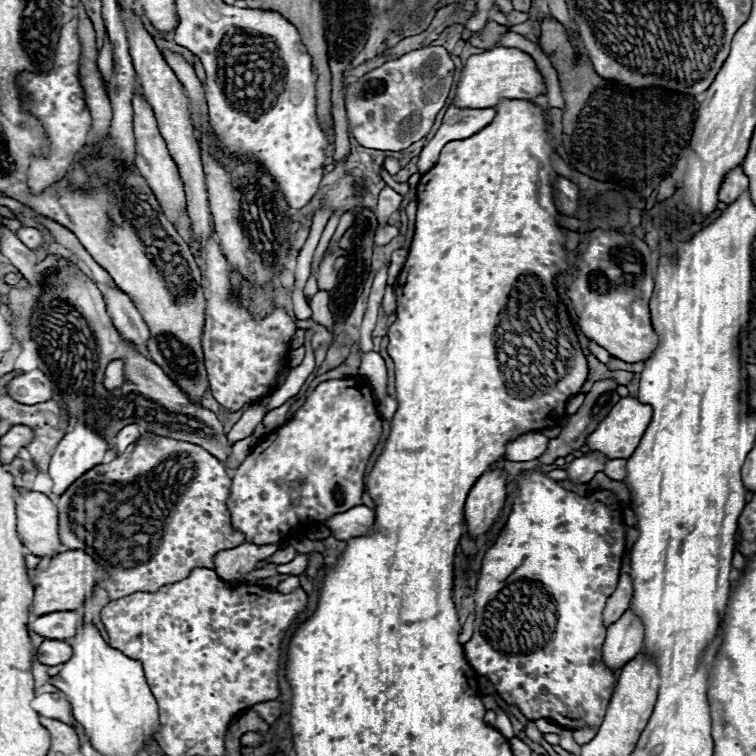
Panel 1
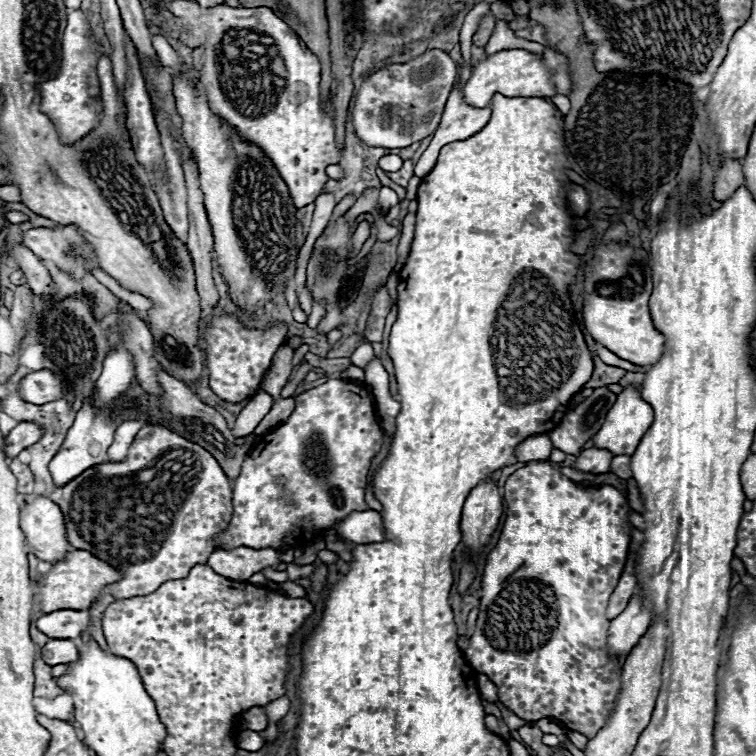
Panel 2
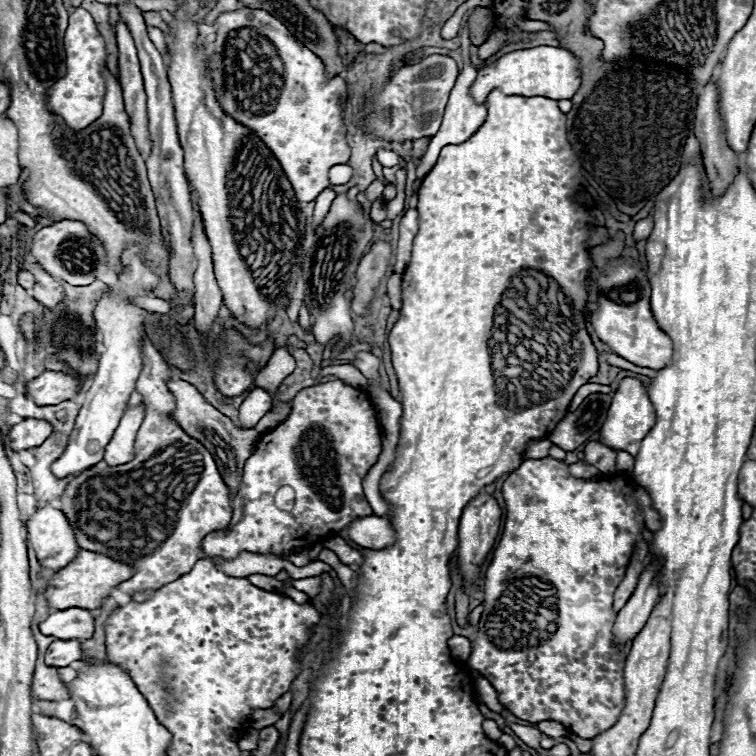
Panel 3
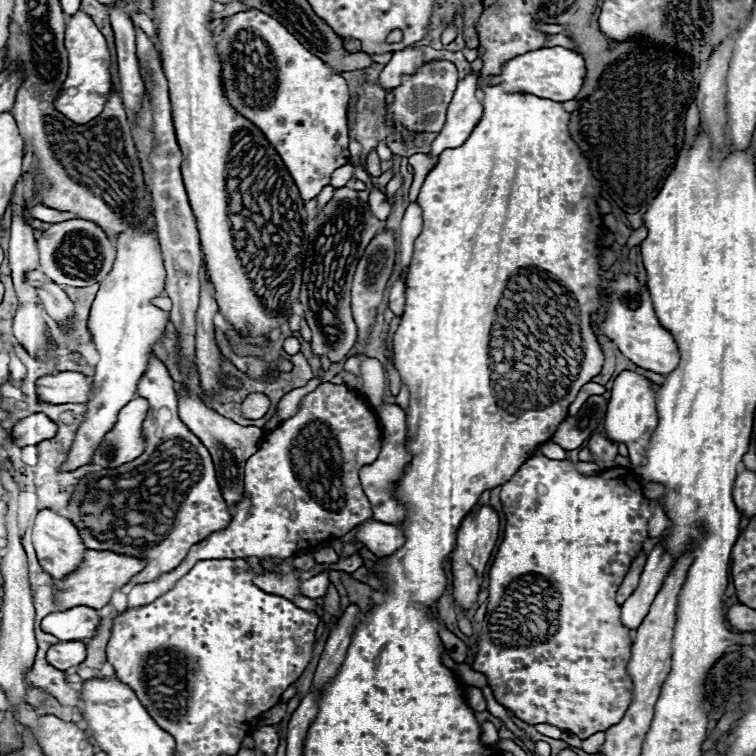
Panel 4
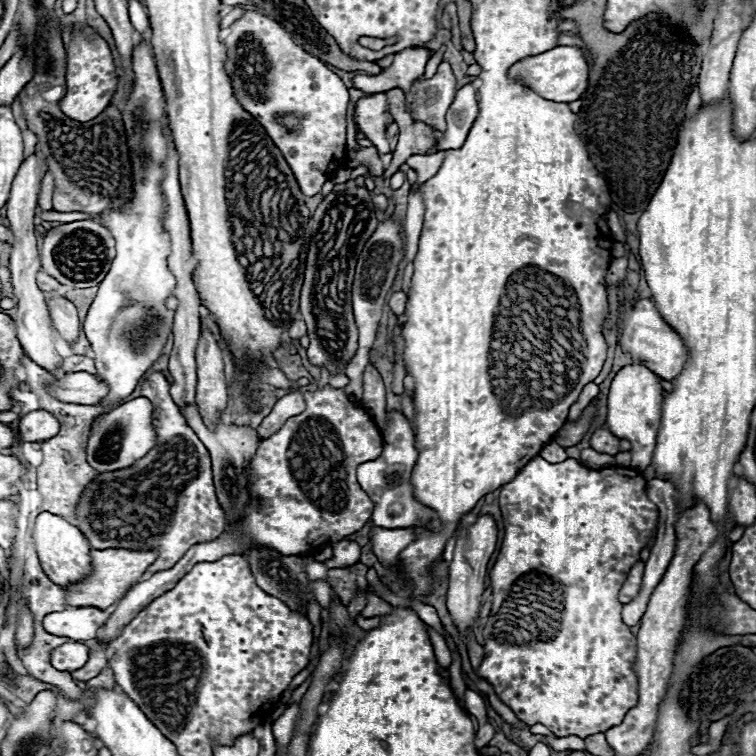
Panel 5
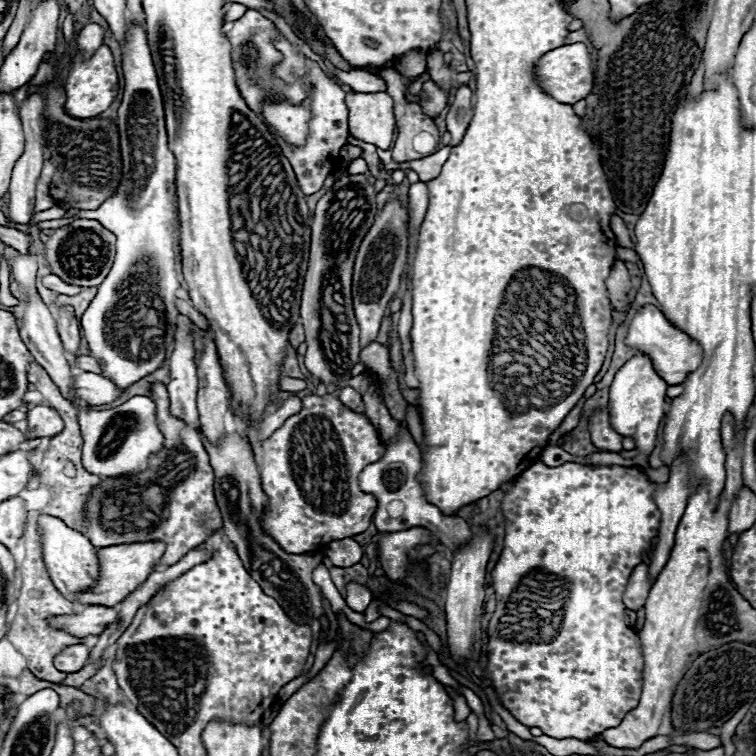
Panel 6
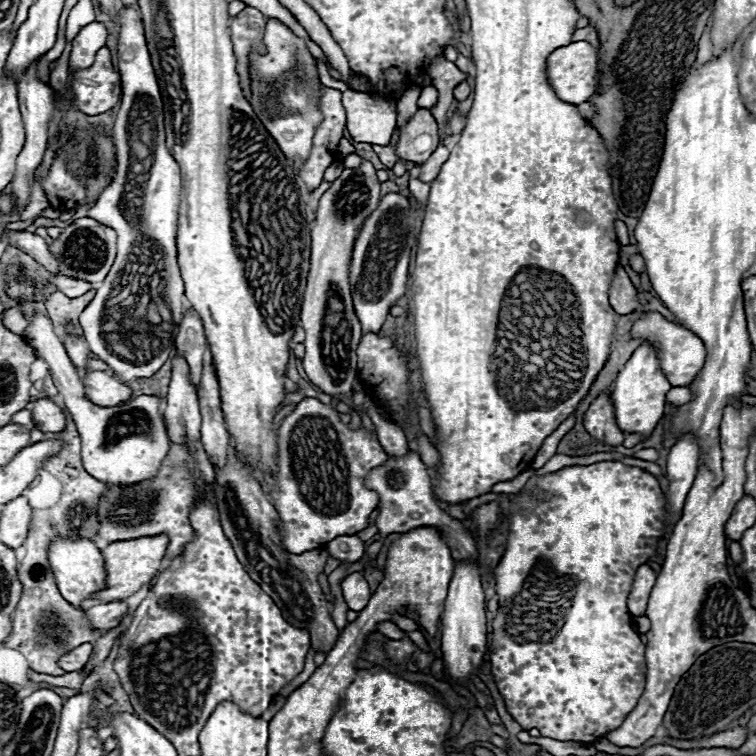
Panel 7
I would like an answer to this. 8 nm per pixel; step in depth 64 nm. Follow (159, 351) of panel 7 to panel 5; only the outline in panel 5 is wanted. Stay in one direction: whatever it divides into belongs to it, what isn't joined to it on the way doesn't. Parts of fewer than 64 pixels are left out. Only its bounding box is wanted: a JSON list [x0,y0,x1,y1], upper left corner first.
[36,44,176,406]

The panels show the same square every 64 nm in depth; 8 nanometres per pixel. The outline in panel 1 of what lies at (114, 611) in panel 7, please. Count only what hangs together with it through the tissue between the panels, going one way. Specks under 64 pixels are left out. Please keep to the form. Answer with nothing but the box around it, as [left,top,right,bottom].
[28,610,80,640]

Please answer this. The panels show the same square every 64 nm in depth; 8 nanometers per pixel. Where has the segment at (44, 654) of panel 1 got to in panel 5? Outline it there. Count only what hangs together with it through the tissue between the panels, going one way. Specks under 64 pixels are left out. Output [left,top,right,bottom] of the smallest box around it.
[50,642,88,670]

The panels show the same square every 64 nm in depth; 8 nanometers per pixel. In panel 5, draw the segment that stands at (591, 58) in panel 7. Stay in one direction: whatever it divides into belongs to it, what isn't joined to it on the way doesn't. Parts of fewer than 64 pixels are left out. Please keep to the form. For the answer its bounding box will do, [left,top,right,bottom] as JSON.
[508,46,588,102]

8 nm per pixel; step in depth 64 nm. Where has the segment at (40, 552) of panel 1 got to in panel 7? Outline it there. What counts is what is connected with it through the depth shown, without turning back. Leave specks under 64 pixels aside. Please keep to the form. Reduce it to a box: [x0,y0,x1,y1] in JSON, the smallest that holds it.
[48,536,106,608]

